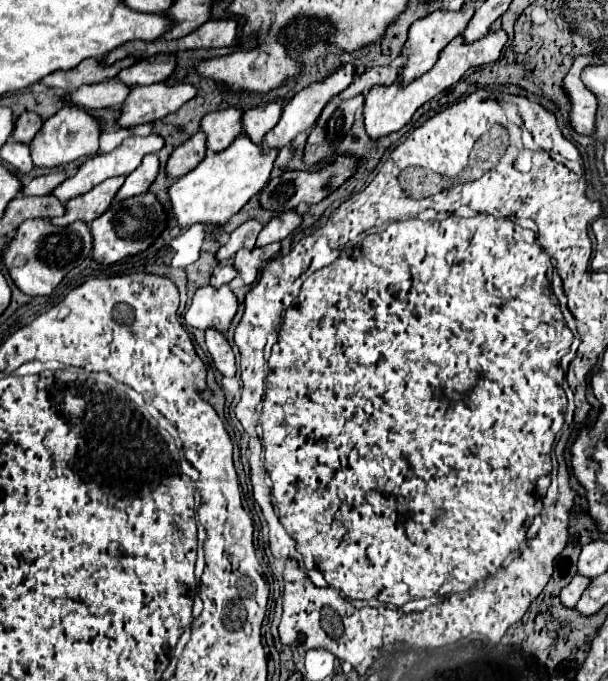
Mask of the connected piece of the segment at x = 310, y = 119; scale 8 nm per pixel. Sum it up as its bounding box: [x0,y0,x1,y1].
[262,64,354,152]

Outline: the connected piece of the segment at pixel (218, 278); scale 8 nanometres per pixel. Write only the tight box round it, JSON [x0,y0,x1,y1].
[210,262,236,288]

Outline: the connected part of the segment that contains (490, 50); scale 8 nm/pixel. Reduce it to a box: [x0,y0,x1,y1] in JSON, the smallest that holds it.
[364,30,508,138]

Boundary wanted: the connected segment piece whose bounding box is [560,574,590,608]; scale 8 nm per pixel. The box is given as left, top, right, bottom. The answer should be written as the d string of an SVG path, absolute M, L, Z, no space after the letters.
M576 574L576 576L572 578L572 582L570 582L568 586L564 586L562 592L560 592L560 602L564 604L564 608L566 608L566 606L568 606L568 608L574 608L588 584L590 584L590 578L582 578L582 576Z

